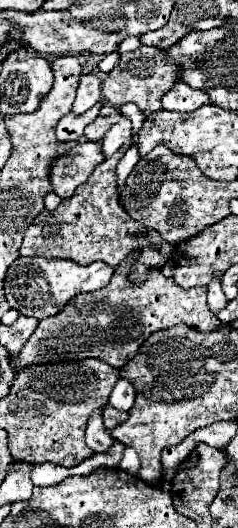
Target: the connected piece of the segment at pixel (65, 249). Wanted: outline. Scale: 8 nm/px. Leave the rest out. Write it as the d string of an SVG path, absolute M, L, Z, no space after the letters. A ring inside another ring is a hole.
M130 143L122 145L110 159L100 163L94 173L82 183L70 199L64 199L54 211L42 209L34 223L26 229L24 241L20 247L20 255L36 255L44 259L70 259L80 265L90 265L94 261L104 261L112 267L120 265L130 253L138 253L134 267L130 269L128 279L134 285L142 285L150 269L162 269L166 259L154 251L154 247L146 247L138 239L138 235L146 235L146 227L130 219L130 215L122 209L118 201L118 177L116 165L122 159L124 151Z

